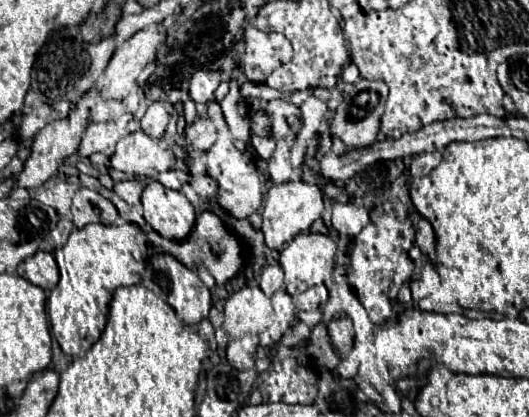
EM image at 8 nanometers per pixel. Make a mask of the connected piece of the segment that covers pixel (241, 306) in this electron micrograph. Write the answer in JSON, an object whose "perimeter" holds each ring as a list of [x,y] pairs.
{"perimeter":[[[245,285],[225,299],[223,329],[229,337],[237,337],[239,333],[259,333],[271,325],[271,319],[271,301],[255,285]]]}

